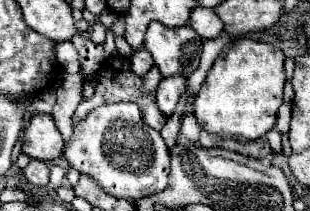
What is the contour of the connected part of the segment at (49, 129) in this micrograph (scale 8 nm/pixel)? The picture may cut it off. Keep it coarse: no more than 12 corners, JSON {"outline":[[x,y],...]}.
{"outline":[[34,114],[22,150],[36,160],[62,156],[64,140],[48,114]]}

